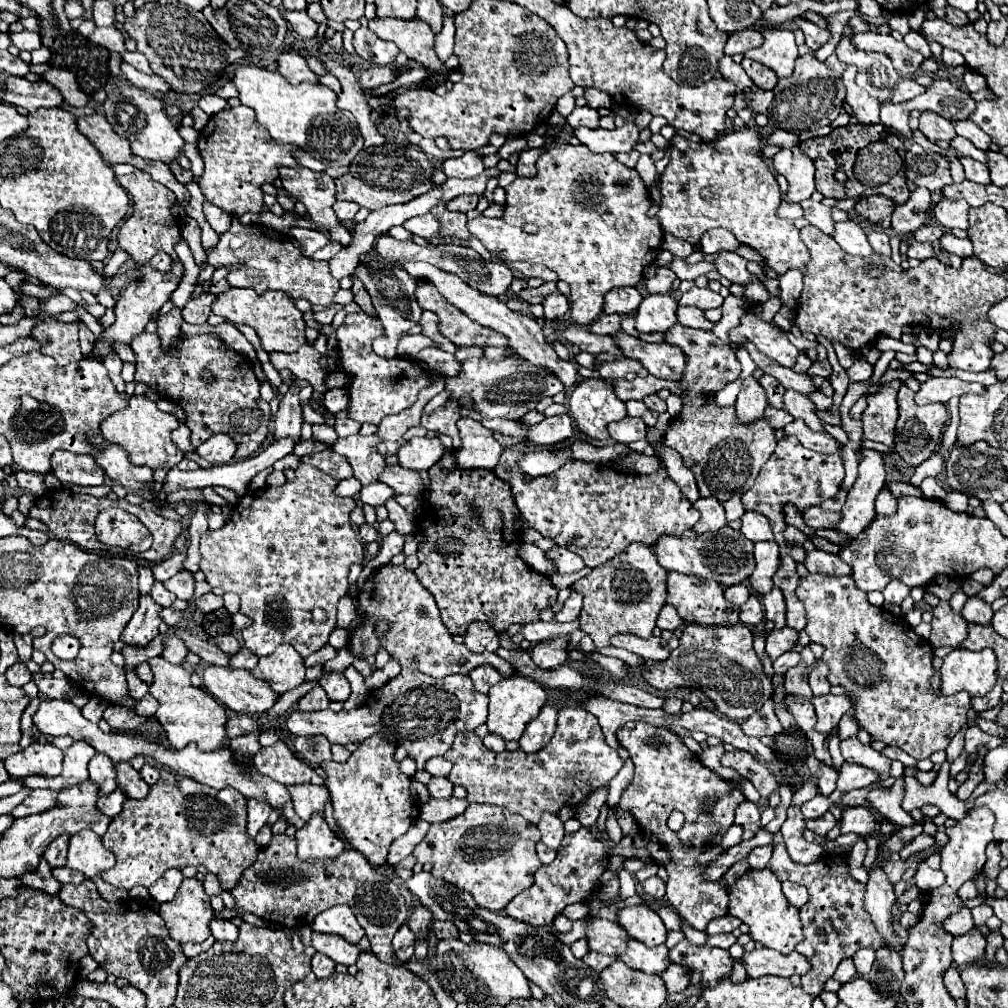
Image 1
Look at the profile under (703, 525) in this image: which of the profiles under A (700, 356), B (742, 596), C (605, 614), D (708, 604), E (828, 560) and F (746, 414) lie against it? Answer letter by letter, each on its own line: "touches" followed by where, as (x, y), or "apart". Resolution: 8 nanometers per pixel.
A: touches (713, 496)
B: apart
C: apart
D: apart
E: apart
F: apart

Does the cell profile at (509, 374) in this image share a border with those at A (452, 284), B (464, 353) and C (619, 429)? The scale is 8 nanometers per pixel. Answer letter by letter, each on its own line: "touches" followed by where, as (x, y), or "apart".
A: touches (545, 370)
B: touches (473, 358)
C: apart

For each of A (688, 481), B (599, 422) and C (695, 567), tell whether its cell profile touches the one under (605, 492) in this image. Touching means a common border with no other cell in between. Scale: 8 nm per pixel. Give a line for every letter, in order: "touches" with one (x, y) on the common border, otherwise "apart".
A: touches (675, 481)
B: apart
C: touches (671, 534)

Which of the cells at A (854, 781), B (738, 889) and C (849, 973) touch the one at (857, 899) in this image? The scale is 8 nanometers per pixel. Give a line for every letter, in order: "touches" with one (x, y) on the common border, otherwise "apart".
A: apart
B: touches (801, 930)
C: touches (839, 964)

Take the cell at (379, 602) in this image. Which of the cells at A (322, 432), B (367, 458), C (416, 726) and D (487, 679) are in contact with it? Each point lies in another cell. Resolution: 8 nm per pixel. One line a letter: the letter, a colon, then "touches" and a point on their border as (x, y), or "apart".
A: apart
B: apart
C: touches (434, 676)
D: touches (491, 666)

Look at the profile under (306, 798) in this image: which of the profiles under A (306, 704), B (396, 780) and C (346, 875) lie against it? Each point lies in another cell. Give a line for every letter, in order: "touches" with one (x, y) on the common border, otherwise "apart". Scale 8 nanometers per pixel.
A: apart
B: touches (328, 791)
C: apart

